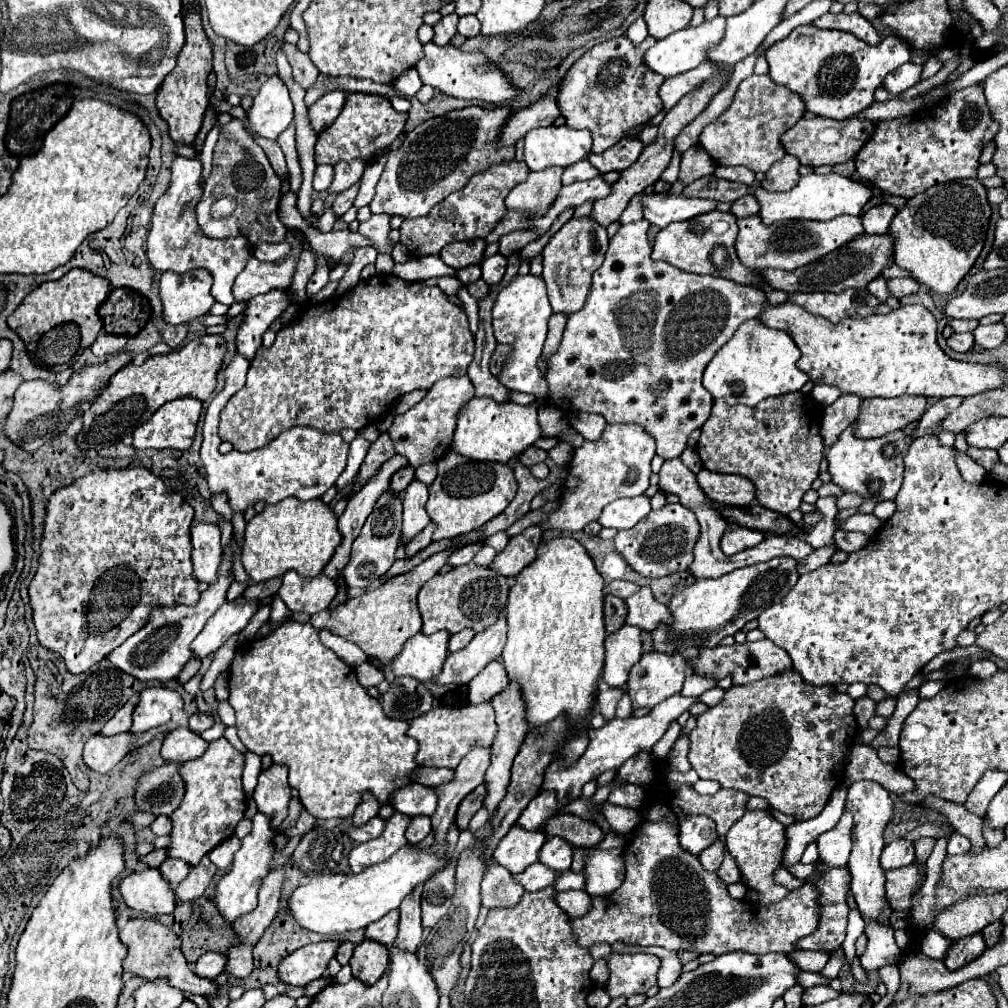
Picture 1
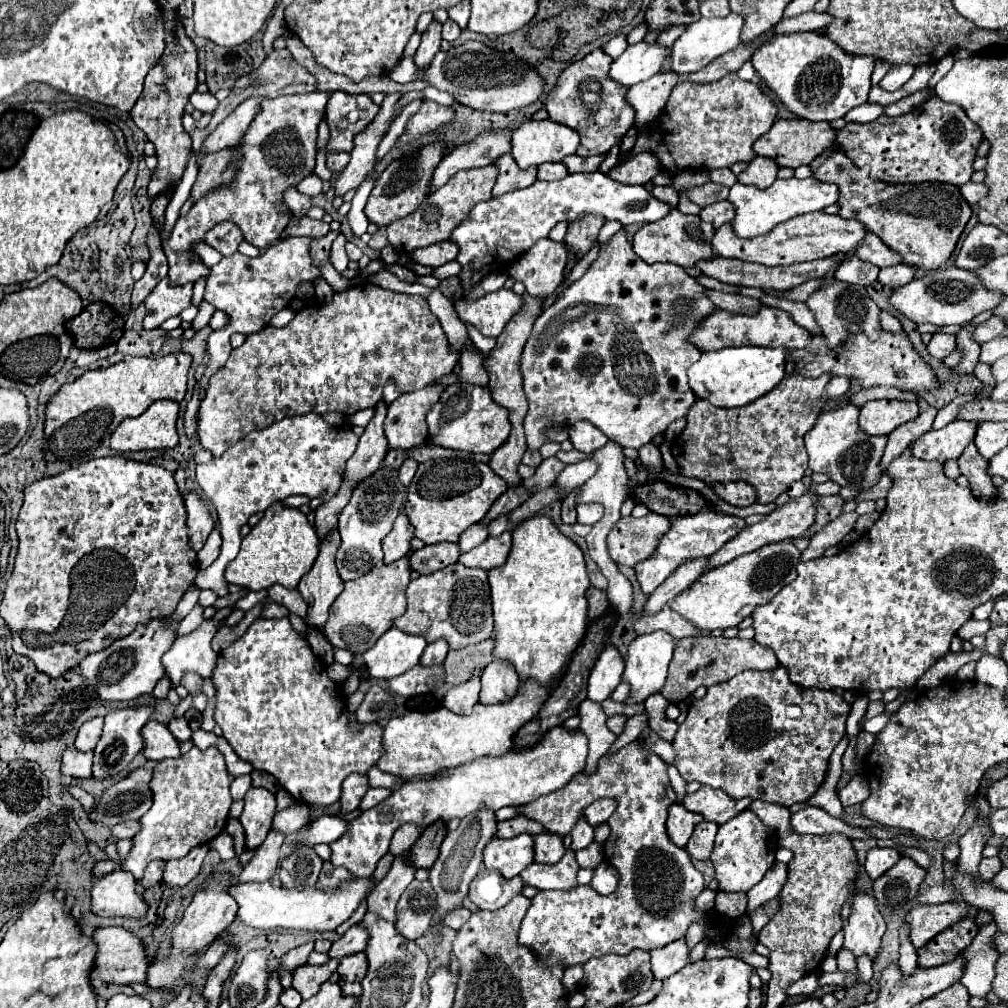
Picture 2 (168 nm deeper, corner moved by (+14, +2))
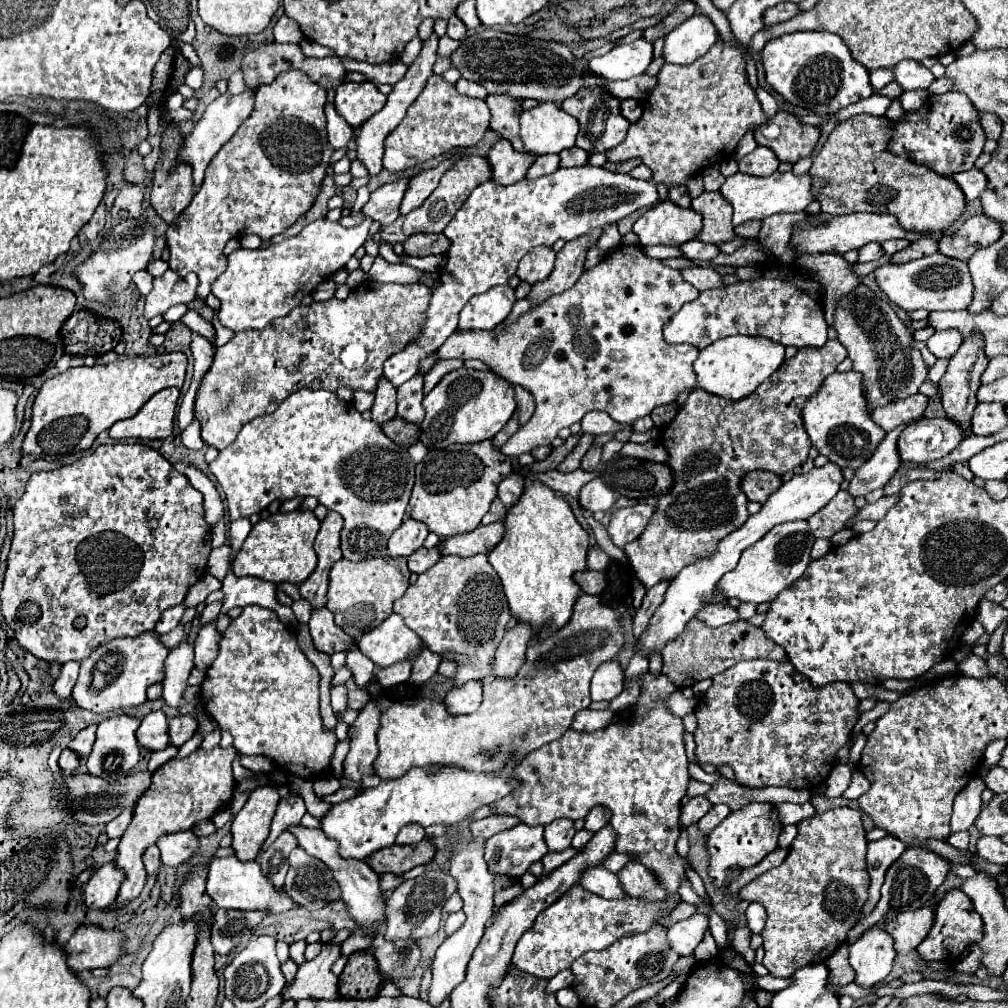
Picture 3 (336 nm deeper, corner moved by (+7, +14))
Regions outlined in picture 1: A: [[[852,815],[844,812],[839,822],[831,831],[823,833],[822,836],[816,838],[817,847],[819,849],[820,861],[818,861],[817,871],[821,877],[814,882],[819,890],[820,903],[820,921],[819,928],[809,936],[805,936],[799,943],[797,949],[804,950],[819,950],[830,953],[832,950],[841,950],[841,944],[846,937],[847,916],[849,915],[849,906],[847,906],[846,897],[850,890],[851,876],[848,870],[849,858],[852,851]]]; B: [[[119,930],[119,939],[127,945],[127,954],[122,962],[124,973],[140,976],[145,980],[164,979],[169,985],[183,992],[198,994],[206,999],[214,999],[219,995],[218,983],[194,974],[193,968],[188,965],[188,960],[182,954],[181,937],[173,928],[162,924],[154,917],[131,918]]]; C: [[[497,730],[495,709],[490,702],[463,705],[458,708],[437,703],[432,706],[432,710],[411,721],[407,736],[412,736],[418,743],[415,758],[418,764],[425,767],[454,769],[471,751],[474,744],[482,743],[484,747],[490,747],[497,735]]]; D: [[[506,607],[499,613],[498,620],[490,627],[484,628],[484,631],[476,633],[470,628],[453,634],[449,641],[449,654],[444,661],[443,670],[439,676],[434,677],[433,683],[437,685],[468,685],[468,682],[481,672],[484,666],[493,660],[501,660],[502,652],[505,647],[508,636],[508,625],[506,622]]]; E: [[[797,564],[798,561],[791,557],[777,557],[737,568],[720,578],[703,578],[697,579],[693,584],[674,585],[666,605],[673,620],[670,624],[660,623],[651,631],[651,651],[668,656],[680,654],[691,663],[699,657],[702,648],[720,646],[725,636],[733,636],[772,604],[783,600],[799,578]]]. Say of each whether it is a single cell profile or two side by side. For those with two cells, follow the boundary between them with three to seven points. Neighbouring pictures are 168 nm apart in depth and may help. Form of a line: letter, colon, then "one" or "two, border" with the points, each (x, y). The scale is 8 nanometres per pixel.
A: two, border (820, 861), (828, 867), (847, 867)
B: one
C: one
D: two, border (476, 633), (463, 647), (449, 653)
E: one

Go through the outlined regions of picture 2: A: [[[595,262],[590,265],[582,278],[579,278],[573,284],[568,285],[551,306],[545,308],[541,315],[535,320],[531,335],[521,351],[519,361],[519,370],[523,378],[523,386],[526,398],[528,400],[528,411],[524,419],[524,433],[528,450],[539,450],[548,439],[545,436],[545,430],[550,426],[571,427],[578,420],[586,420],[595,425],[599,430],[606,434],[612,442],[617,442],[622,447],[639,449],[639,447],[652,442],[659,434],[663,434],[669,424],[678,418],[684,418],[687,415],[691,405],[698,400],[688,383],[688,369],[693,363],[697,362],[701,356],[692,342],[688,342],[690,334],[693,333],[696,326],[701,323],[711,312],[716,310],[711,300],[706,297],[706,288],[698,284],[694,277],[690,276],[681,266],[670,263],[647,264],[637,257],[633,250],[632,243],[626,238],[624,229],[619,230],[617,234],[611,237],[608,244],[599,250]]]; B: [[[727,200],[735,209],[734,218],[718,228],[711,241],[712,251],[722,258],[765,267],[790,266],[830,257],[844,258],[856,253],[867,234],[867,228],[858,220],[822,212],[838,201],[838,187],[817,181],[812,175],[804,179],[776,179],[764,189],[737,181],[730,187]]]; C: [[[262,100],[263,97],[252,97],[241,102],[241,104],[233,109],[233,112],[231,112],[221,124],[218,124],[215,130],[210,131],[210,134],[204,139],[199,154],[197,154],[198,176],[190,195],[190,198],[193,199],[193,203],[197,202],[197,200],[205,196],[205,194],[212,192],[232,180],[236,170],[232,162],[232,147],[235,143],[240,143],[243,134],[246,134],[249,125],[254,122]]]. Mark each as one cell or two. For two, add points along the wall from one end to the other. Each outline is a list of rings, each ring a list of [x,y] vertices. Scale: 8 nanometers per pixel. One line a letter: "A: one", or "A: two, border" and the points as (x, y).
A: one
B: two, border (821, 211), (800, 213), (752, 237), (736, 235), (730, 222)
C: two, border (231, 148), (225, 147), (217, 151), (199, 153)

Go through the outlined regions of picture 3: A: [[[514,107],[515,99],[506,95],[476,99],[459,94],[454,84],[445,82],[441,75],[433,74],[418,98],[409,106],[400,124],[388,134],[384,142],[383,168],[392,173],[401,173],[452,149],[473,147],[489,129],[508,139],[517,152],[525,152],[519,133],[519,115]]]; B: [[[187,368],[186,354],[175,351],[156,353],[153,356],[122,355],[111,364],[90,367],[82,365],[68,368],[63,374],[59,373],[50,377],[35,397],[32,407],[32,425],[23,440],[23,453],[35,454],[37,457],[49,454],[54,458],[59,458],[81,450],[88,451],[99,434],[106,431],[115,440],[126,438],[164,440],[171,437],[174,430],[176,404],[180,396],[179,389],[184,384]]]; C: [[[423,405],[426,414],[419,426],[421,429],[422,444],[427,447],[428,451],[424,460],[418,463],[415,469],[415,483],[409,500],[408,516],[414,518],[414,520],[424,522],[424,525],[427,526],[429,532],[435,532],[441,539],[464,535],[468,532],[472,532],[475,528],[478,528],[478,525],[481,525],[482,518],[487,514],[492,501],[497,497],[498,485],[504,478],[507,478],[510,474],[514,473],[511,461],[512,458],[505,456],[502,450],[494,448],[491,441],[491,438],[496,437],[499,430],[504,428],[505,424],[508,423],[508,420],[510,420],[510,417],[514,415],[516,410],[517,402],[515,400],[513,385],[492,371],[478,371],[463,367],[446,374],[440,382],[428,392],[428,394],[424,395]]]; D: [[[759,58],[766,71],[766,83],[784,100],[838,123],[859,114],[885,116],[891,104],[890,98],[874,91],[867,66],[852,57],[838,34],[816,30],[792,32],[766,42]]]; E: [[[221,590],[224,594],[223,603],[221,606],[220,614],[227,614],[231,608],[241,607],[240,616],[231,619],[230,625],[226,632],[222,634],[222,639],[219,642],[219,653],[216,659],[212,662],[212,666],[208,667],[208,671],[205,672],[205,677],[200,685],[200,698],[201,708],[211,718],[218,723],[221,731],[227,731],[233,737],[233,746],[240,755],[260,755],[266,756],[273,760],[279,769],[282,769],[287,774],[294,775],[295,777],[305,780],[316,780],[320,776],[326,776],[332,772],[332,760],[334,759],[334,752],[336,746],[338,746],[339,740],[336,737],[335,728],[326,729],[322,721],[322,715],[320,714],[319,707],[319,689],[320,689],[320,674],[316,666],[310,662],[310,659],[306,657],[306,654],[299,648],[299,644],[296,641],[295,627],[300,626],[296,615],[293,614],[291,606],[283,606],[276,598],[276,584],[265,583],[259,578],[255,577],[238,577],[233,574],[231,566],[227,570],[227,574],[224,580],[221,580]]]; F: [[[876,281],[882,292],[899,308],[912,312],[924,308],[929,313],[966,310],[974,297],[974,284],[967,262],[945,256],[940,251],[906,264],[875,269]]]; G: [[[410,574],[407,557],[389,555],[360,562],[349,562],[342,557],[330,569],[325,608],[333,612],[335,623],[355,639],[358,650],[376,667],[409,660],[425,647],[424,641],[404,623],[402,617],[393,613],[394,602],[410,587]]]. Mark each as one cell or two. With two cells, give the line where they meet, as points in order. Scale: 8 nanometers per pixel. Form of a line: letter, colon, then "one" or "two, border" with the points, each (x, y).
A: two, border (485, 99), (485, 104), (490, 114), (489, 128)
B: two, border (178, 389), (173, 386), (160, 389), (135, 414), (116, 421), (108, 431)
C: two, border (490, 440), (482, 439), (471, 443), (457, 442), (444, 448), (430, 448), (428, 450)
D: two, border (875, 92), (850, 104), (825, 117)
E: two, border (241, 609), (248, 604), (269, 607), (284, 623), (294, 629)
F: one
G: two, border (393, 613), (388, 615), (377, 626), (364, 633), (356, 642)

